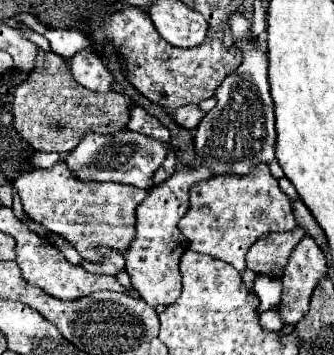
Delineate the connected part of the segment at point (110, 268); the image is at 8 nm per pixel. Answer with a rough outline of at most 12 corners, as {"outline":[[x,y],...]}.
{"outline":[[99,247],[103,261],[83,261],[81,267],[97,275],[117,275],[125,269],[121,253]]}

